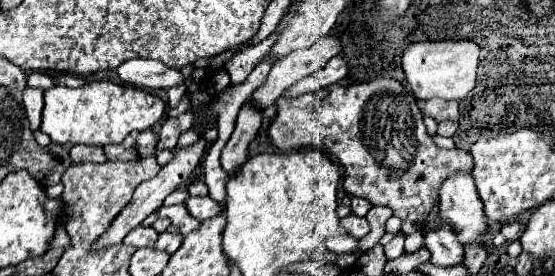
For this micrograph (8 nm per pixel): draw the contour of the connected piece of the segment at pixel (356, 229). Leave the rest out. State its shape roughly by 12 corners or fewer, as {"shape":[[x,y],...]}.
{"shape":[[353,213],[341,219],[349,235],[361,239],[369,233],[365,217]]}

